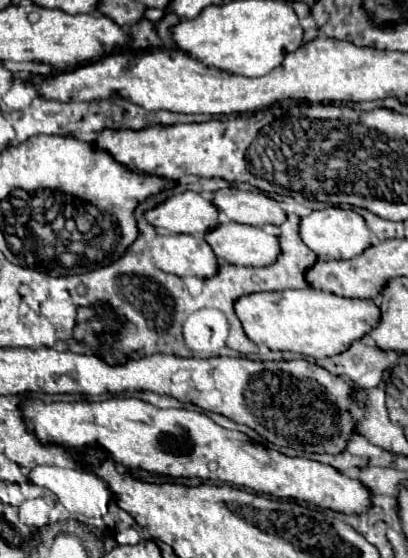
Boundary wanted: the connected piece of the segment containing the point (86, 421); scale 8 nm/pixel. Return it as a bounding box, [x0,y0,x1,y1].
[22,397,370,515]

